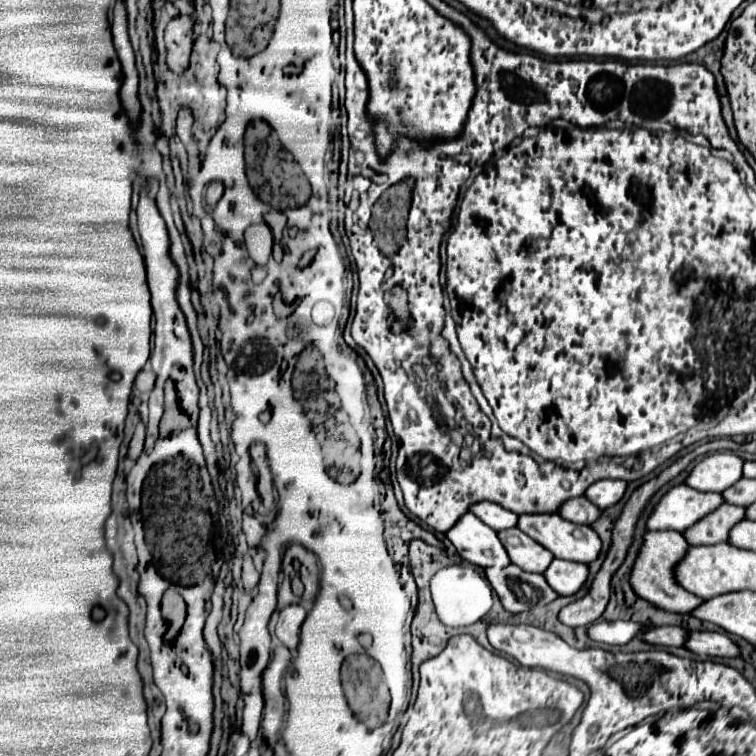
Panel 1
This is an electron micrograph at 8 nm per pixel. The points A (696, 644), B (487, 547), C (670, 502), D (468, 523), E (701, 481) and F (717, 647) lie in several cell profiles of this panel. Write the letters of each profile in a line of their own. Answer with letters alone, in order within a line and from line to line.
A F
B D
C
E

